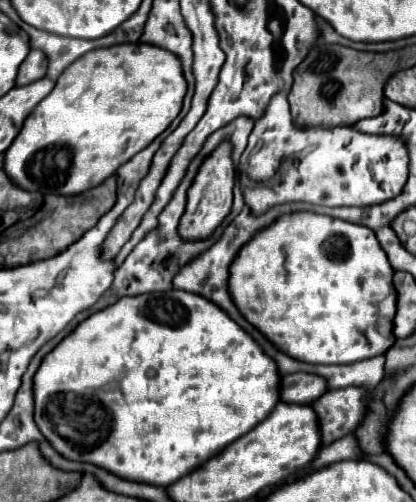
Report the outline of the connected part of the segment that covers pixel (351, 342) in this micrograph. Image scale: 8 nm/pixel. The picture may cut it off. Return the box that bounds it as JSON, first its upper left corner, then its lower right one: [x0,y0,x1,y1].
[230,213,398,365]

